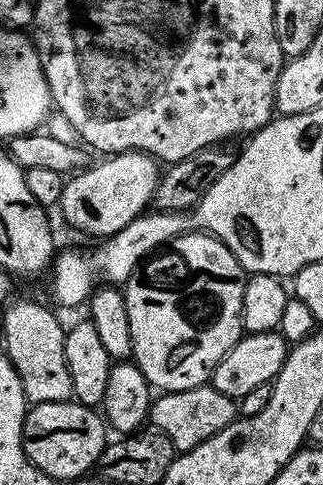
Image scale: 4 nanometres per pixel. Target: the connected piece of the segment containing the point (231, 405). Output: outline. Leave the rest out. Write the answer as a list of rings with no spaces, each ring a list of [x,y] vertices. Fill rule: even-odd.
[[[210,383],[198,385],[189,391],[160,392],[151,402],[149,421],[158,432],[163,433],[173,443],[179,453],[193,451],[205,439],[213,439],[217,431],[225,431],[237,420],[237,401],[229,395],[221,395]]]

